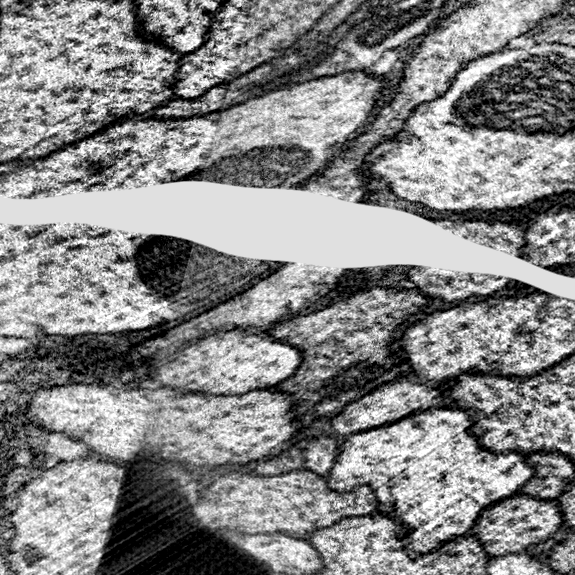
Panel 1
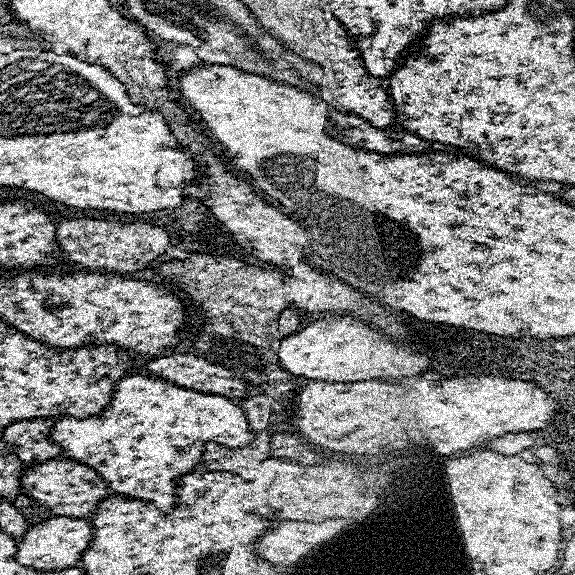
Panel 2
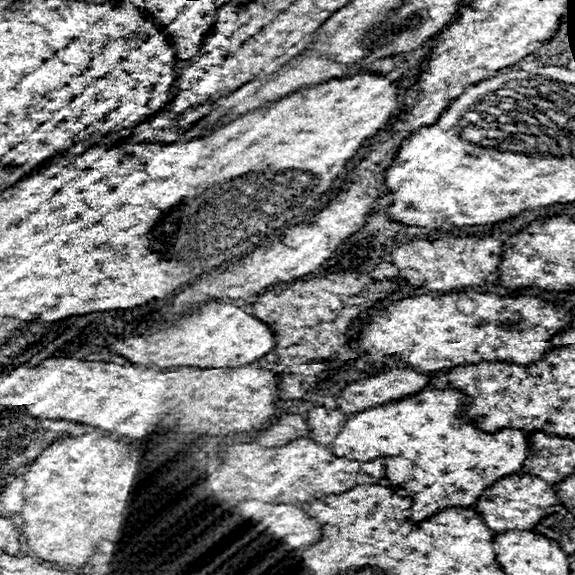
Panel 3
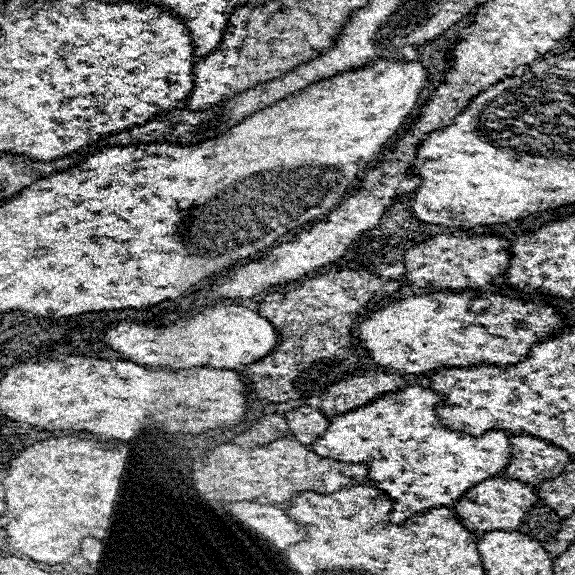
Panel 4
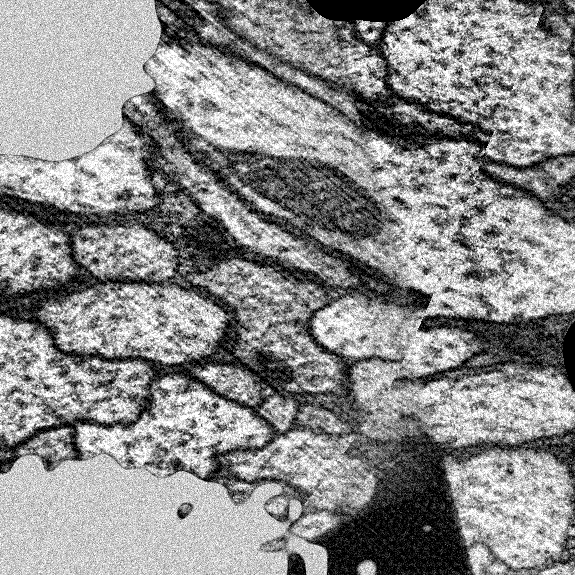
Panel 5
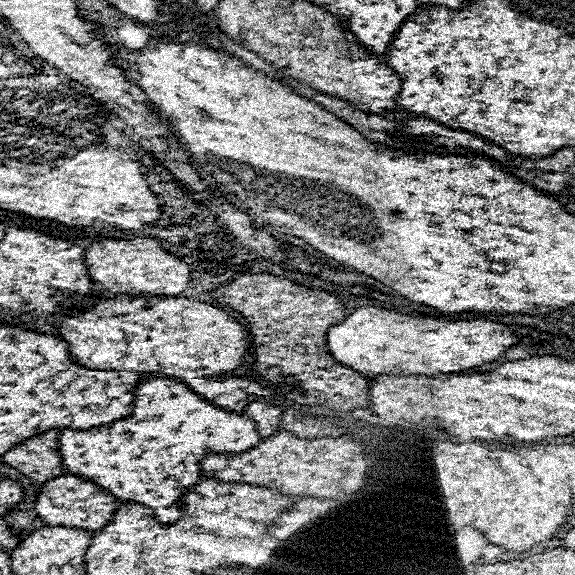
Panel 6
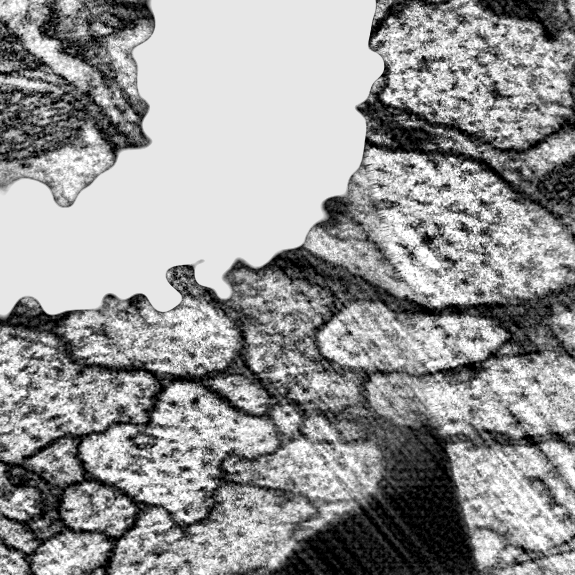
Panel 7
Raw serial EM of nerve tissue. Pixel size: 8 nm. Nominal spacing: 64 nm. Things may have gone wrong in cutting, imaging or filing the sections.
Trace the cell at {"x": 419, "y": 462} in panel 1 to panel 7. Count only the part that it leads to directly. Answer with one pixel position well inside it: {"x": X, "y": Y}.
{"x": 193, "y": 431}

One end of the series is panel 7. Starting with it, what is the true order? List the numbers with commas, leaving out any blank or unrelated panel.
7, 6, 5, 4, 3, 2, 1

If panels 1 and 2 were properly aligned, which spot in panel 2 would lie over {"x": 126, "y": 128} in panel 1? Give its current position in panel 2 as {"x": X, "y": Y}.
{"x": 447, "y": 157}

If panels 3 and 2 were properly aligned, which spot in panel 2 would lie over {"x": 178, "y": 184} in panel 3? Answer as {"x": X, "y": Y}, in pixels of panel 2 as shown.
{"x": 380, "y": 199}

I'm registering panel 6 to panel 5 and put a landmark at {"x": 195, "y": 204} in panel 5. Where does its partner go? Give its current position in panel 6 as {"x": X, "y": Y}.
{"x": 206, "y": 218}

